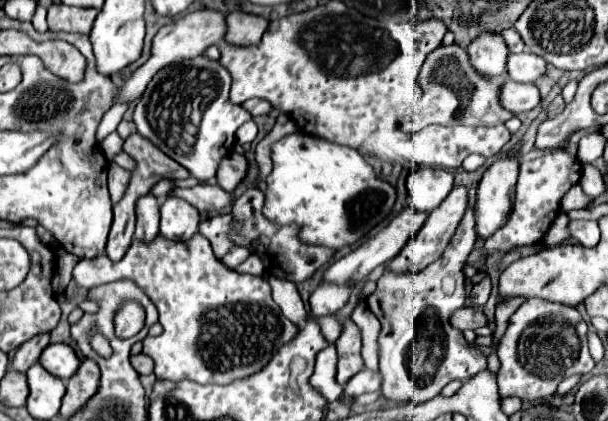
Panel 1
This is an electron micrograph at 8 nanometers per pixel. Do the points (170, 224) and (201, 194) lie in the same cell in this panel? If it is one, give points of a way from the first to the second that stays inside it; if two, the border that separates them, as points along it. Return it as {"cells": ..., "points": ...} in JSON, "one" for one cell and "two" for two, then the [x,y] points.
{"cells":"two","points":[[170,195],[183,198],[183,200],[197,208],[202,215]]}

